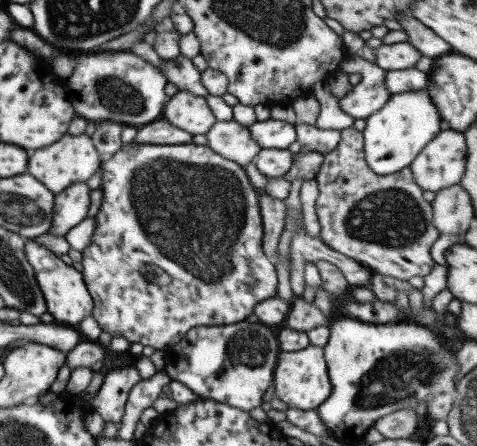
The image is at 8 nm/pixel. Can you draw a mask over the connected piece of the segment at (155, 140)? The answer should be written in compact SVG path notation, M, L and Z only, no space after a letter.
M155 121L138 127L133 145L182 145L191 143L193 136L178 127L172 126L167 121Z

